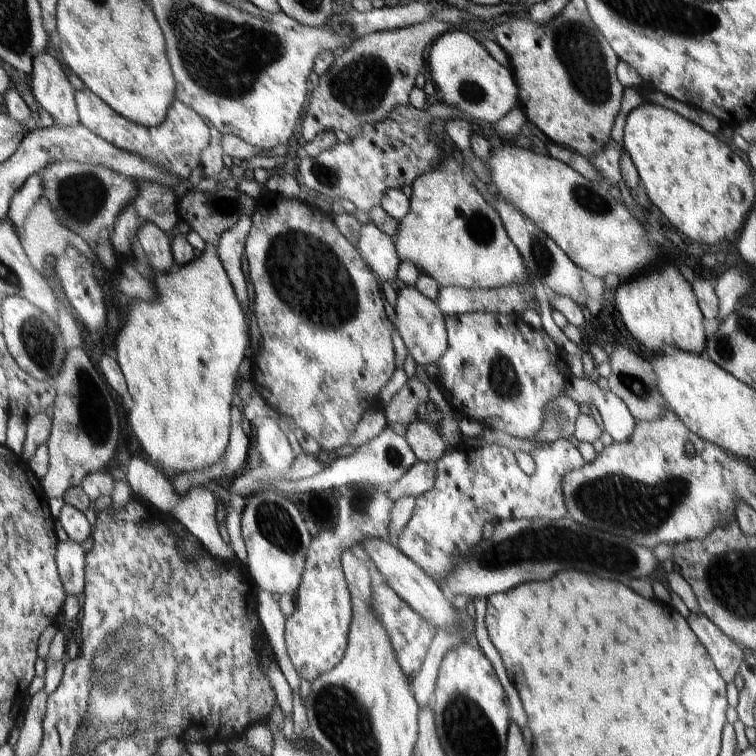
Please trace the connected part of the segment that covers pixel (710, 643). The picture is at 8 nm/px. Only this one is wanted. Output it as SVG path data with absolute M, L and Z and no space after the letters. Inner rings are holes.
M690 610L688 618L685 619L702 646L708 650L708 654L710 654L716 670L724 678L724 682L734 682L734 676L744 660L744 649L737 642L728 638L700 611Z

